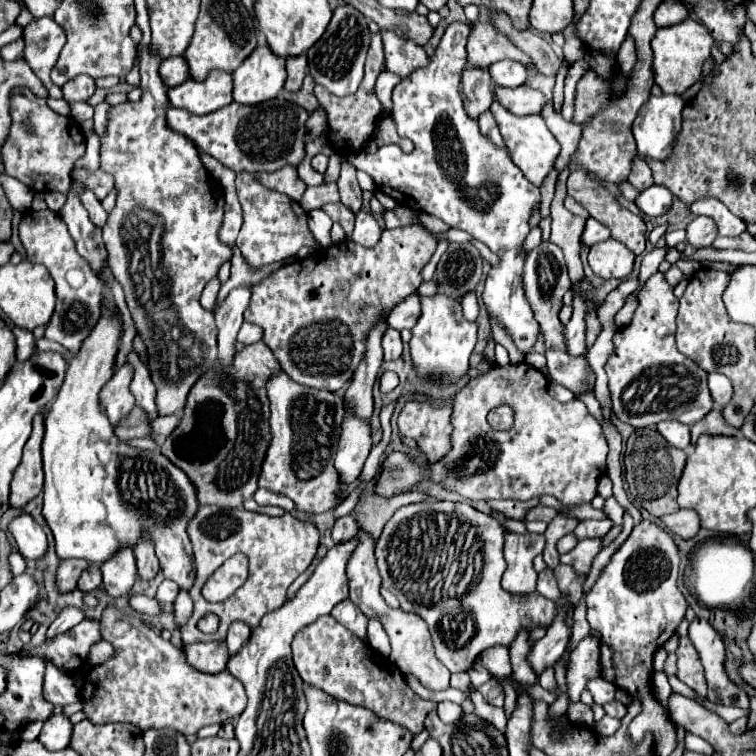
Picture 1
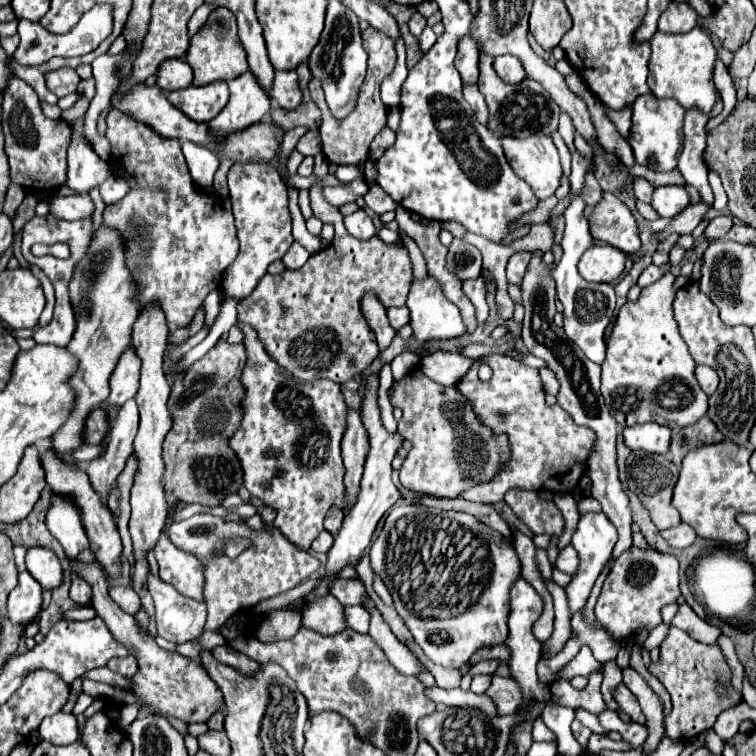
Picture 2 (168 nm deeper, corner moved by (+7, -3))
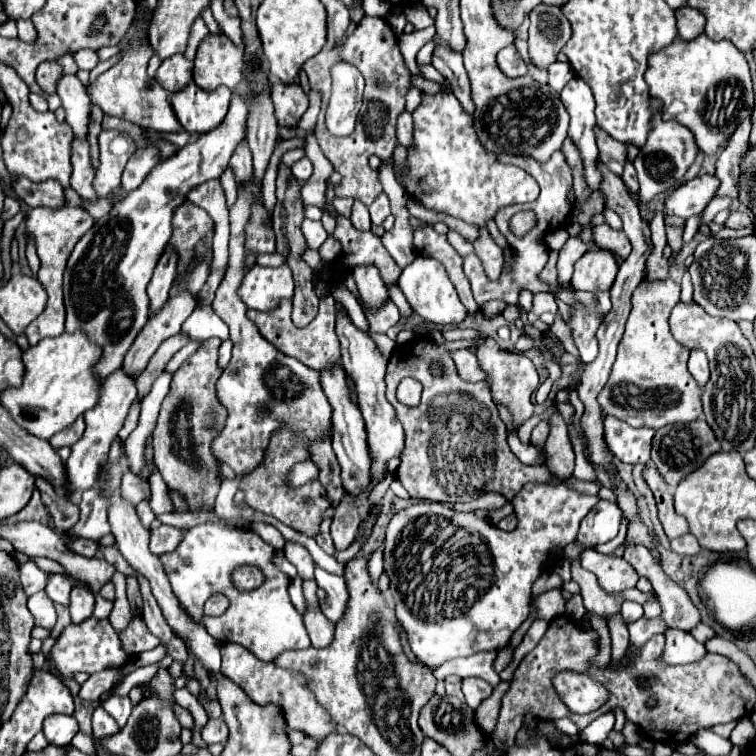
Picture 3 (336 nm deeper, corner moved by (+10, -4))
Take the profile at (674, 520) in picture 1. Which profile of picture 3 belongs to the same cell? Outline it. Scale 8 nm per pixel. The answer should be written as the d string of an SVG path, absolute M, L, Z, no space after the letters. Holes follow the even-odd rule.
M686 533L682 537L672 539L670 545L672 545L672 551L676 551L680 555L696 555L700 551L700 545L692 533Z

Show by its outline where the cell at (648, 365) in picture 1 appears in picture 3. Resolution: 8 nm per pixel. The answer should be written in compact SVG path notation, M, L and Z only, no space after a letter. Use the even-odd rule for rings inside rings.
M672 279L642 281L636 287L610 379L598 395L604 415L614 415L632 427L650 429L688 423L702 415L702 391L686 369L690 351L672 337L668 327L668 315L676 301L680 301L680 285ZM634 387L640 389L640 405L634 403Z

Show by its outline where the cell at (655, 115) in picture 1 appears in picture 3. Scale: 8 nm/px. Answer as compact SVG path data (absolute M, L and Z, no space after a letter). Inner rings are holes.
M650 97L650 109L652 109L650 133L648 133L648 139L646 139L644 147L640 149L638 157L634 159L634 167L638 171L638 181L640 181L640 197L642 197L640 211L642 211L642 217L644 217L644 211L646 211L644 205L656 193L666 193L666 191L670 191L670 187L680 183L686 169L692 165L692 161L696 157L694 135L688 131L688 127L684 127L676 121L664 121L662 119L662 105L654 97Z

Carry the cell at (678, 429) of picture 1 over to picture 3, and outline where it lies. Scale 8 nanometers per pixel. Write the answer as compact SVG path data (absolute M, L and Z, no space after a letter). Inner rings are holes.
M606 415L604 417L604 439L608 449L622 461L622 463L648 463L650 449L652 449L652 429L644 427L630 427L628 423Z

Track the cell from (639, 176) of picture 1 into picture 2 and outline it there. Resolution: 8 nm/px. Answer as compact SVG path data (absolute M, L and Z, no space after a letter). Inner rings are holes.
M635 178L635 182L633 182L633 192L635 192L635 196L637 196L641 202L651 204L651 192L653 192L653 190L655 190L655 186L651 186L647 180Z

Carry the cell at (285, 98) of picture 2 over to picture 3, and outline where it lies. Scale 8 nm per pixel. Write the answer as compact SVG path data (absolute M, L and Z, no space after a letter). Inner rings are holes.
M272 81L272 101L276 109L278 125L296 127L304 111L308 109L308 97L300 89L298 83L280 83Z

